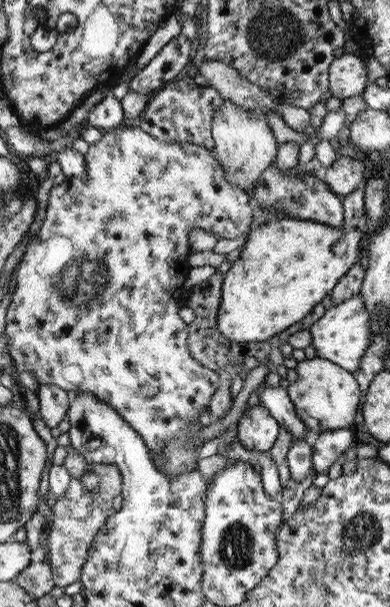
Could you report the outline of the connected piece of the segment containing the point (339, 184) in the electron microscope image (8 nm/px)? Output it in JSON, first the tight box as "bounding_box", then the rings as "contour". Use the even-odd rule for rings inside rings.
{"bounding_box":[325,152,365,196],"contour":[[[347,152],[326,168],[325,183],[333,193],[345,196],[365,185],[364,164],[362,157],[353,159]]]}

